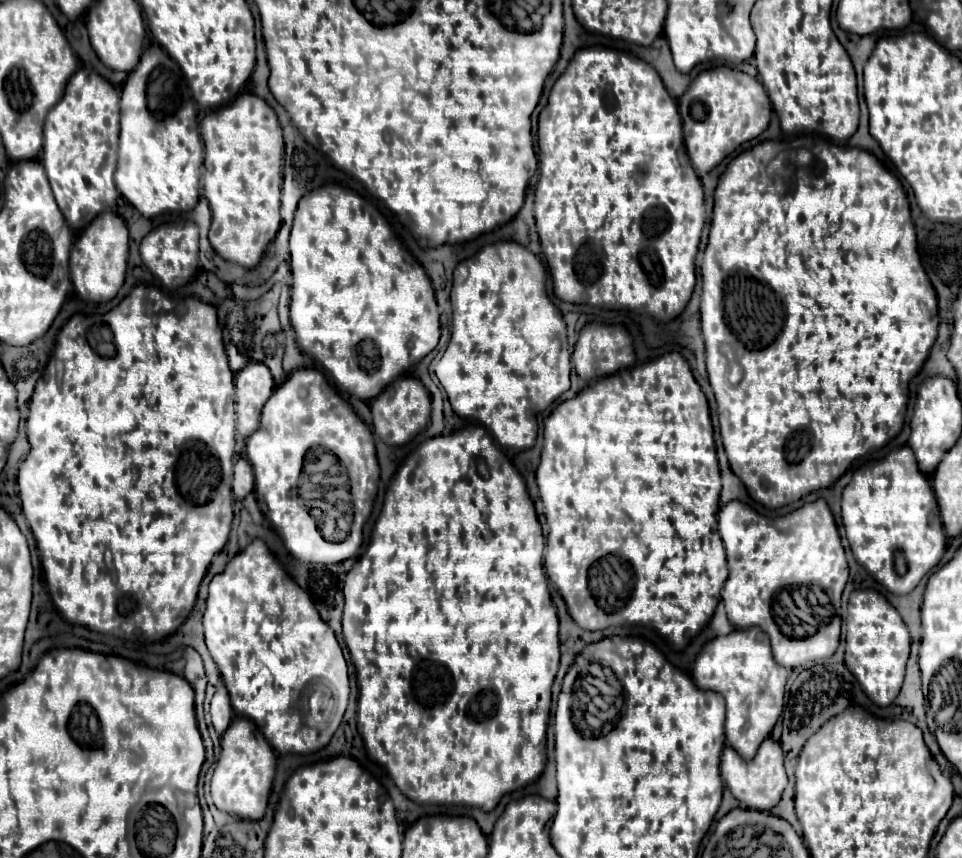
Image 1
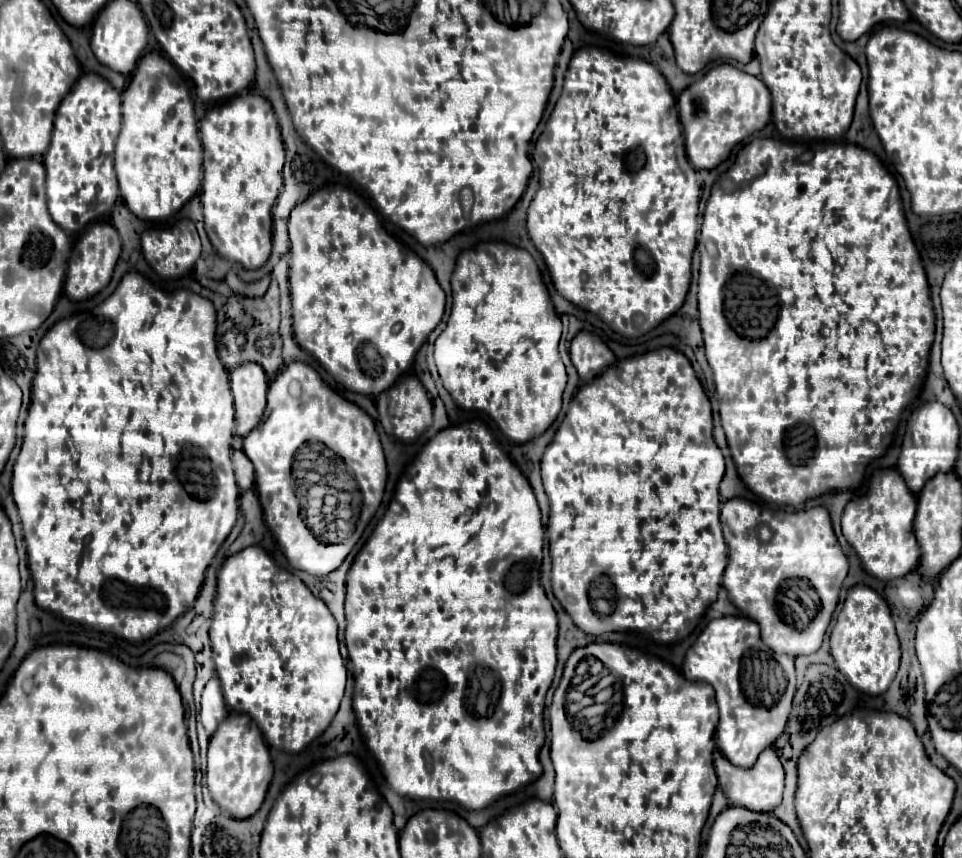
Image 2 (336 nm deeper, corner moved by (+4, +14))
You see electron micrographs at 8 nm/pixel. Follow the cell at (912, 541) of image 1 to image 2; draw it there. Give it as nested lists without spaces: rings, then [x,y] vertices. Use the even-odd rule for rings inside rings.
[[[884,470],[878,478],[872,478],[866,496],[850,500],[842,514],[842,534],[856,550],[862,566],[868,574],[880,580],[892,580],[912,572],[920,558],[920,548],[912,532],[912,520],[916,514],[916,498],[906,488],[896,470]]]

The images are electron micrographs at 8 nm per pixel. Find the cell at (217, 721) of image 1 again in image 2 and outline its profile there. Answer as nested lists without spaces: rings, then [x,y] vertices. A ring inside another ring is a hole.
[[[214,676],[206,684],[206,688],[202,692],[202,702],[200,702],[200,720],[202,720],[202,726],[208,736],[214,734],[214,730],[226,718],[226,714],[228,714],[228,708],[222,698],[220,680],[218,680],[218,676]]]

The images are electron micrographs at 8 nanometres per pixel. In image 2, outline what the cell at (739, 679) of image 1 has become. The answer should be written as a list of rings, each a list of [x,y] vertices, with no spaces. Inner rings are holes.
[[[724,616],[712,620],[686,652],[682,672],[692,682],[712,684],[720,708],[716,746],[734,766],[752,768],[760,752],[776,742],[788,722],[796,692],[794,658],[764,652],[760,626],[750,618]]]

